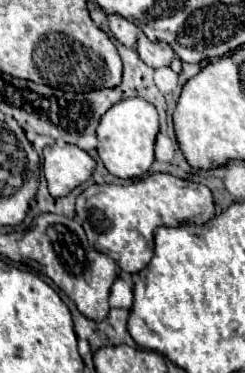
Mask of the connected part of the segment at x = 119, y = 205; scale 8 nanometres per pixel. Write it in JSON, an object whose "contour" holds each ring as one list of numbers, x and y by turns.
{"contour":[[150,174,142,180,134,180,130,184,90,184,76,198,76,216,82,220,82,226,92,242,94,250,108,254,124,272,136,274,140,272,152,258,154,252,154,230,158,226,180,226,180,224,204,224,214,216,214,200,212,192,204,184,188,182,176,178,172,174]]}

